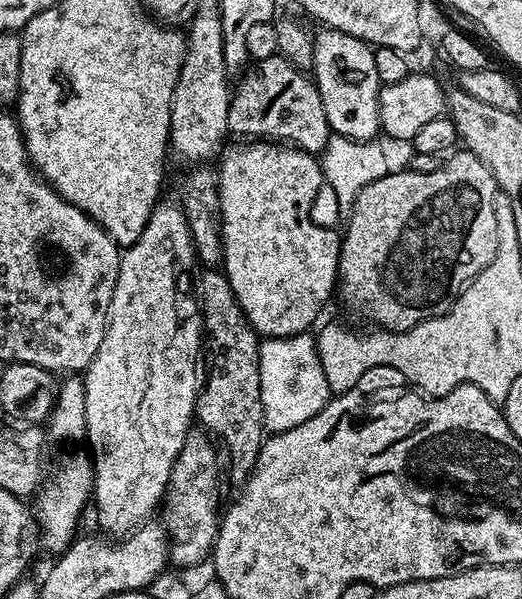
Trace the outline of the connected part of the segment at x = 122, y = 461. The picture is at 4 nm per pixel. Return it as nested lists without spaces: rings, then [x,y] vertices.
[[[181,204],[155,205],[144,231],[140,231],[140,239],[121,250],[104,339],[81,378],[86,392],[85,440],[90,441],[94,466],[92,505],[98,508],[98,525],[103,529],[99,530],[114,539],[135,533],[155,516],[154,508],[163,504],[172,467],[196,421],[204,338],[200,302],[192,288],[192,277],[190,281],[194,265],[194,244]]]

